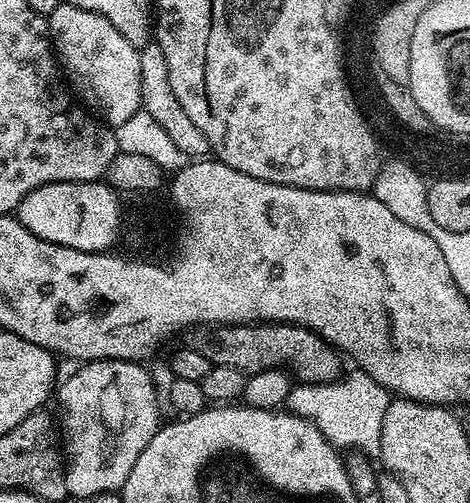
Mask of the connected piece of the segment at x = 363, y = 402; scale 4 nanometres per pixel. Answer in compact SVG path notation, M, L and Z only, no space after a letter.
M356 370L354 374L352 379L344 378L334 383L296 384L287 394L285 407L291 414L309 420L335 448L351 447L347 449L375 457L381 449L381 424L385 409L389 409L393 396L365 372Z

